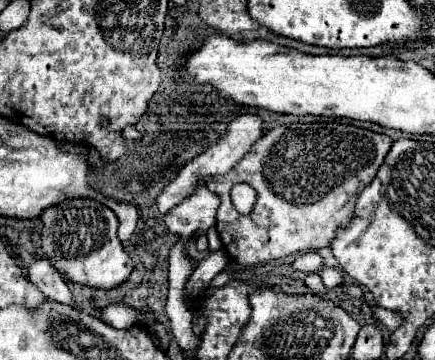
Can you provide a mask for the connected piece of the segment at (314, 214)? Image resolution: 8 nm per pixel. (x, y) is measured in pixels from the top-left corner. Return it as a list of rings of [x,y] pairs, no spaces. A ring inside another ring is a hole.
[[[315,121],[273,127],[253,145],[253,151],[247,157],[243,157],[229,173],[215,175],[207,181],[207,189],[219,195],[221,199],[217,209],[217,231],[223,241],[225,253],[239,265],[247,267],[257,263],[269,263],[273,259],[281,259],[283,255],[295,255],[299,251],[305,253],[329,247],[331,241],[337,237],[337,231],[341,231],[353,221],[355,201],[359,193],[377,175],[391,145],[393,141],[387,135],[353,125],[343,125],[339,121]],[[237,183],[247,183],[257,191],[257,203],[249,215],[237,213],[229,199],[229,193]]]

